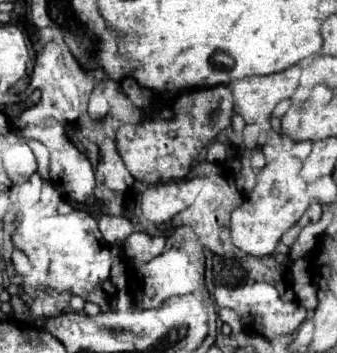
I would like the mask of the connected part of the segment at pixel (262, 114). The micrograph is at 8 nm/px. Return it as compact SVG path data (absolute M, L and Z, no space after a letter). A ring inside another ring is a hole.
M293 64L283 72L267 76L249 76L231 84L235 106L247 122L263 124L269 120L273 108L283 98L291 98L299 86L303 66Z

